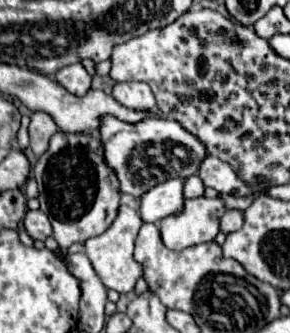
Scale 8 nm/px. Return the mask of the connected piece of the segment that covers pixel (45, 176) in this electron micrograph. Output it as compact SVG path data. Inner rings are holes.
M57 132L47 152L37 160L33 174L39 184L41 212L47 214L53 226L53 238L61 248L103 234L117 218L121 200L119 180L115 170L105 162L103 142L97 134Z

